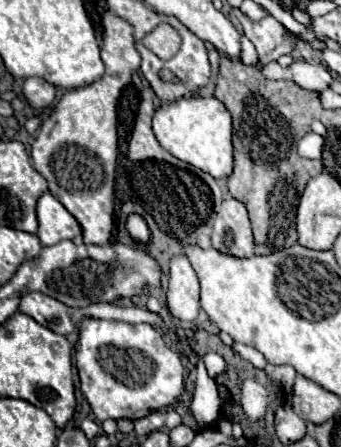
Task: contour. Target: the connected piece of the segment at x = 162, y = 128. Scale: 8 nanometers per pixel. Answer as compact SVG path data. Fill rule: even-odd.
M183 96L175 102L161 104L153 116L153 132L159 144L175 158L211 174L213 178L227 178L233 170L232 116L215 96L195 98Z

